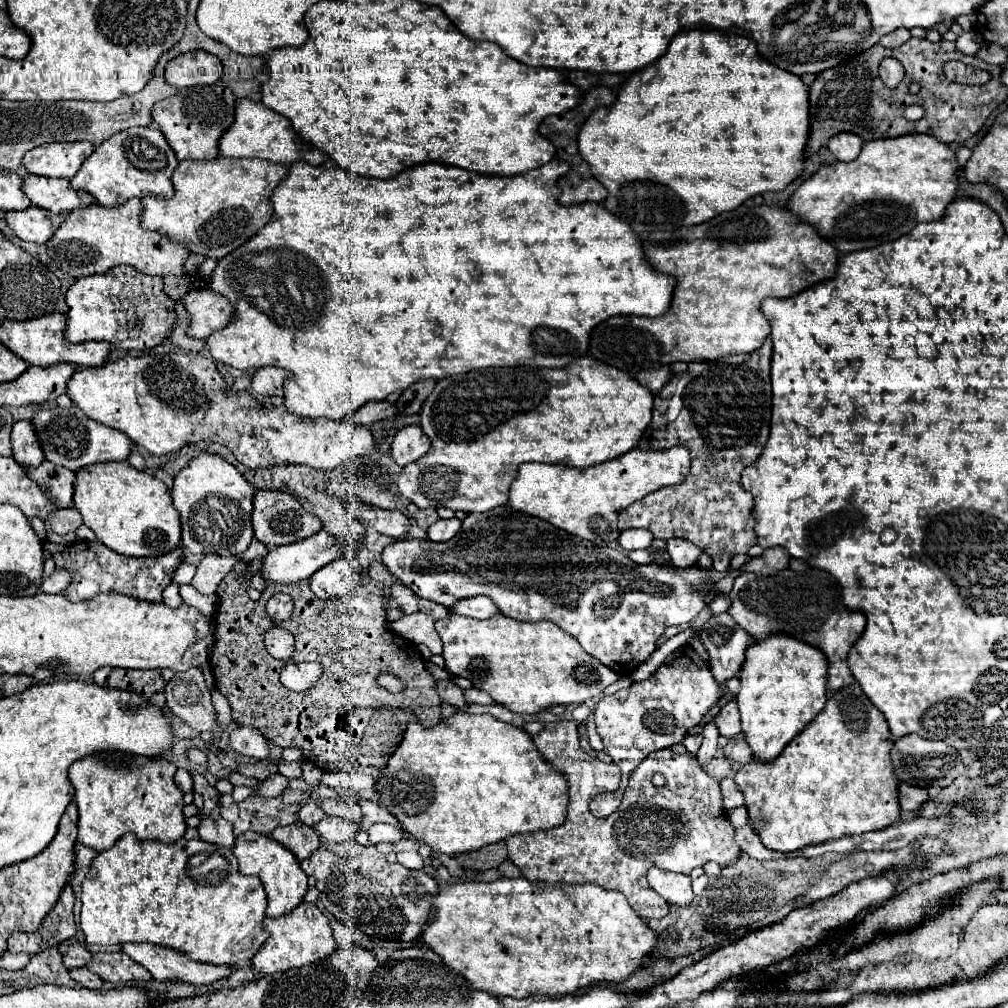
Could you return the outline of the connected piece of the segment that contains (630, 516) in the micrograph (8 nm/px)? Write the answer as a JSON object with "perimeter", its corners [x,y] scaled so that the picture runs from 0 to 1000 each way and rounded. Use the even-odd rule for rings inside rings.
{"perimeter":[[[760,339],[746,349],[746,357],[728,361],[716,357],[690,357],[683,361],[683,367],[675,373],[669,373],[649,395],[649,415],[641,429],[637,431],[633,444],[635,446],[663,446],[667,442],[681,442],[685,446],[685,468],[679,478],[651,486],[637,494],[637,498],[629,498],[613,510],[613,524],[641,524],[649,534],[665,536],[669,532],[681,534],[688,538],[698,550],[710,552],[714,548],[722,550],[740,550],[750,538],[752,532],[748,528],[748,494],[734,480],[736,466],[748,460],[760,438],[764,427],[764,407],[766,407],[766,385],[764,385],[764,355],[766,355],[766,339]]]}

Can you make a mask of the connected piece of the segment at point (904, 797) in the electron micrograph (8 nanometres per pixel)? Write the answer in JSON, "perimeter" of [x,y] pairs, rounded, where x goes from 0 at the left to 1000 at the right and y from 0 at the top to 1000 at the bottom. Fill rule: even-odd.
{"perimeter":[[[893,778],[891,786],[893,786],[893,802],[897,806],[911,806],[911,802],[921,796],[921,786],[913,780]]]}

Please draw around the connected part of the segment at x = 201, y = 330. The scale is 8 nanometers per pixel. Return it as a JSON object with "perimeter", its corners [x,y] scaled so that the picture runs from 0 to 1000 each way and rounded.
{"perimeter":[[[206,286],[188,288],[188,292],[185,292],[181,302],[187,310],[188,319],[185,331],[194,337],[204,337],[210,329],[222,325],[232,312],[228,300]]]}

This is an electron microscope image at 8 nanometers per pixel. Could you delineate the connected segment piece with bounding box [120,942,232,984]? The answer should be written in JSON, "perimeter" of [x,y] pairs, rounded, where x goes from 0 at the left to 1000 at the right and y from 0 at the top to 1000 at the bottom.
{"perimeter":[[[119,937],[119,942],[141,956],[153,972],[183,972],[188,976],[208,976],[228,966],[228,958],[212,958],[187,950],[185,946],[153,937]]]}

